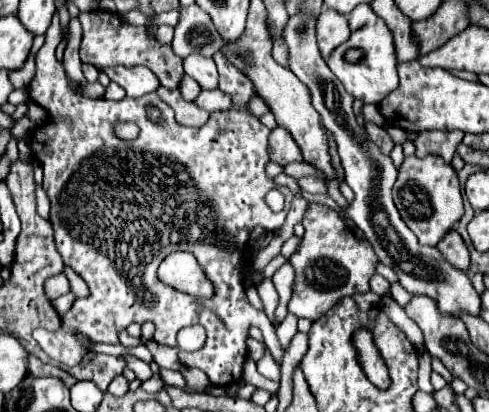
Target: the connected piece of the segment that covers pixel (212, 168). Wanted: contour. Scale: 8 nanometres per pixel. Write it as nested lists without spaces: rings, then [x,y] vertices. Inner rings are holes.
[[[60,40],[44,42],[40,52],[36,54],[36,76],[28,84],[30,100],[42,106],[50,118],[46,124],[36,126],[32,130],[30,150],[44,170],[44,190],[52,204],[50,222],[54,228],[56,248],[64,264],[84,278],[84,282],[90,288],[90,296],[78,298],[70,308],[70,312],[60,316],[62,320],[60,330],[48,332],[38,328],[32,332],[34,340],[52,360],[62,362],[66,366],[76,366],[90,352],[90,348],[84,342],[80,342],[76,334],[82,334],[90,344],[118,344],[118,330],[126,328],[132,322],[152,320],[156,327],[153,339],[158,344],[174,348],[176,334],[180,328],[200,324],[206,328],[206,344],[196,352],[180,352],[178,358],[186,368],[200,368],[210,378],[212,384],[226,386],[242,378],[248,328],[258,326],[274,360],[280,364],[282,350],[280,350],[276,330],[268,320],[268,316],[252,308],[250,302],[246,300],[246,292],[242,286],[242,268],[246,264],[250,230],[254,226],[262,226],[270,232],[278,230],[286,220],[294,194],[290,192],[290,188],[282,186],[286,206],[278,214],[274,214],[264,202],[266,192],[276,188],[276,184],[264,172],[264,166],[268,162],[270,130],[264,128],[264,124],[246,110],[248,100],[256,96],[252,82],[242,72],[238,72],[238,68],[232,68],[232,64],[218,52],[214,56],[214,62],[220,74],[220,88],[232,96],[234,108],[228,112],[214,112],[210,120],[200,128],[188,128],[176,122],[172,108],[168,108],[168,104],[164,104],[164,100],[160,100],[156,92],[146,94],[142,98],[126,96],[120,102],[112,102],[106,98],[90,100],[76,94],[74,90],[70,90],[70,80],[62,66],[62,61],[56,58],[58,42]],[[146,104],[160,106],[160,110],[164,112],[162,126],[156,126],[146,118]],[[128,120],[140,126],[140,136],[132,142],[118,140],[112,134],[116,122],[128,122]],[[72,172],[76,172],[76,176],[72,176],[72,192],[68,192],[64,184],[68,184],[66,180],[70,180]],[[174,250],[192,252],[196,256],[206,276],[214,284],[216,294],[212,298],[196,300],[194,296],[178,292],[158,280],[156,270],[160,262]]]

